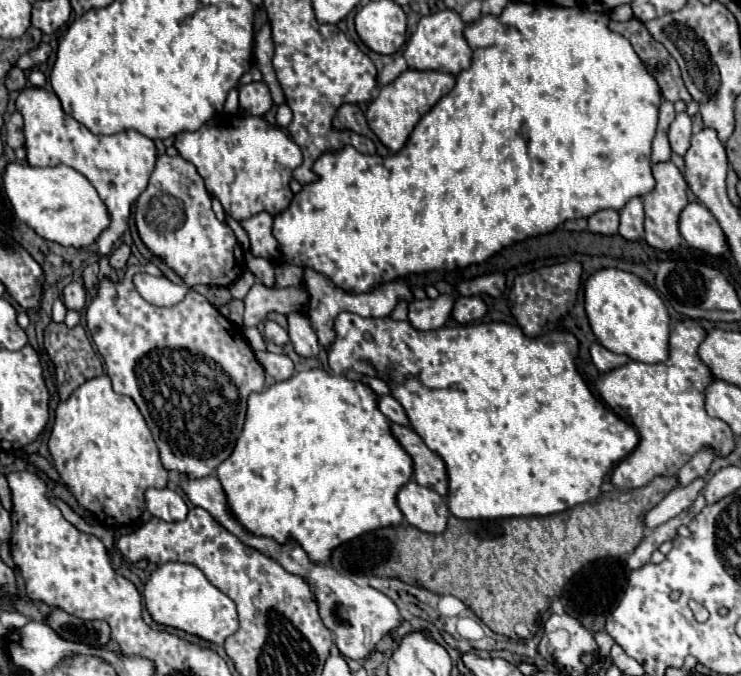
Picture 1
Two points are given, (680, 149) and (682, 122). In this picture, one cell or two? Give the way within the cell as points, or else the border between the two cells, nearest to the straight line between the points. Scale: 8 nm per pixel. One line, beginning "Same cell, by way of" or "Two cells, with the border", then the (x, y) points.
Same cell, by way of (685, 138)

